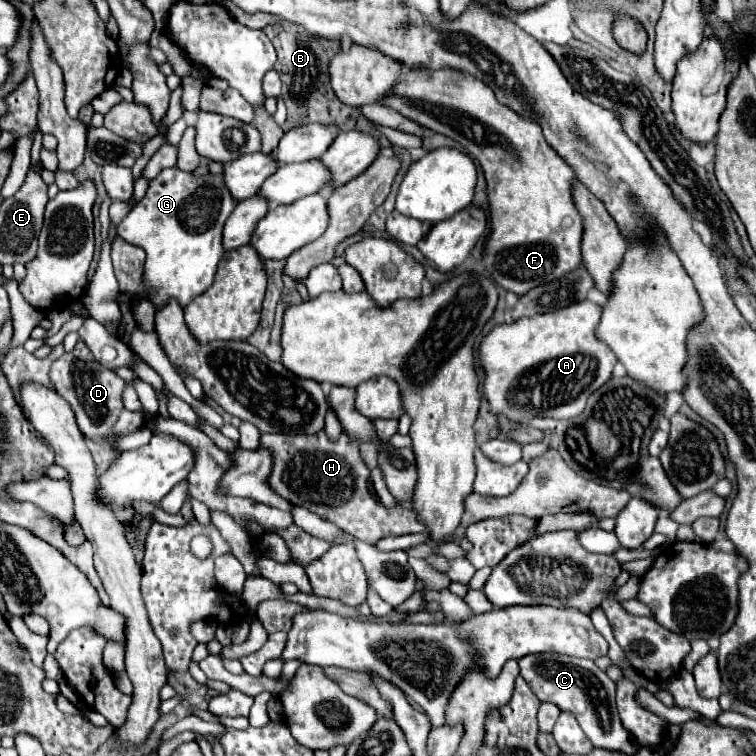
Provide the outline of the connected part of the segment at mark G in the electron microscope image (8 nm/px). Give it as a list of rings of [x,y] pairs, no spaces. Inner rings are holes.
[[[170,167],[150,183],[146,197],[122,219],[116,227],[118,235],[146,251],[144,285],[152,291],[150,299],[156,309],[172,297],[184,307],[204,287],[212,285],[218,261],[224,255],[222,227],[234,207],[236,199],[220,175],[194,177],[178,167]]]

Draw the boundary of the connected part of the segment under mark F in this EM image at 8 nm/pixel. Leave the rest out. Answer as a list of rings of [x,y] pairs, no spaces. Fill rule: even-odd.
[[[404,67],[398,83],[380,103],[416,121],[420,127],[454,139],[480,163],[488,183],[492,217],[482,261],[496,285],[524,295],[580,267],[584,221],[572,199],[576,173],[546,143],[538,123],[498,103],[492,89],[480,79],[448,67],[438,71]]]

